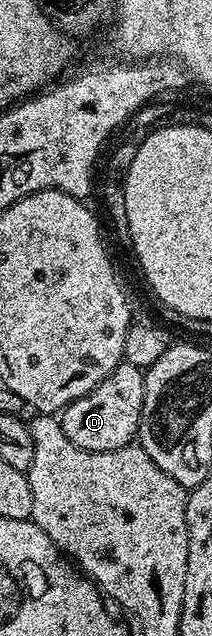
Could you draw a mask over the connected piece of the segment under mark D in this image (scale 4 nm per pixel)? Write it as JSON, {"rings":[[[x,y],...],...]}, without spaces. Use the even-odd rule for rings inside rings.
{"rings":[[[121,363],[105,380],[98,382],[82,398],[70,402],[59,413],[58,419],[66,438],[82,450],[105,452],[118,450],[137,439],[142,418],[144,397],[144,372],[133,364]]]}

